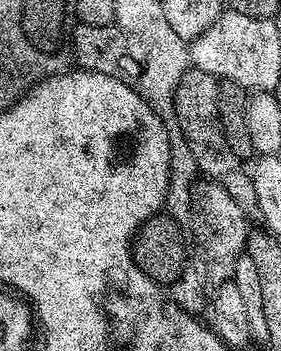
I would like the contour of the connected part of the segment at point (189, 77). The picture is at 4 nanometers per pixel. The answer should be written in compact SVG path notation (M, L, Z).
M191 69L184 73L180 85L174 94L174 113L176 124L182 130L186 138L186 147L194 158L193 166L199 172L203 171L209 182L220 185L225 189L228 197L236 201L236 205L243 207L246 212L253 212L256 208L256 185L252 185L250 171L245 167L243 160L228 149L228 141L224 129L220 125L220 113L218 112L218 84L220 80L212 73L204 73L197 69Z

